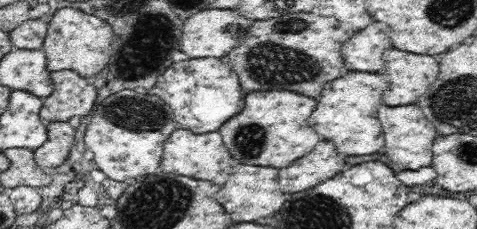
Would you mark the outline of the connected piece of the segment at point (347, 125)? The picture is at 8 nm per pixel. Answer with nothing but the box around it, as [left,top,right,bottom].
[308,71,388,156]

